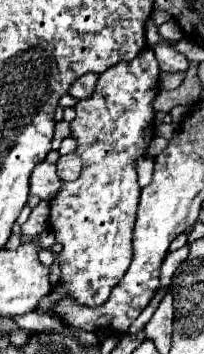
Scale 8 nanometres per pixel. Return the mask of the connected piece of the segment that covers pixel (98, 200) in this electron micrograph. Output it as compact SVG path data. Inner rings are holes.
M144 48L132 62L122 62L108 68L98 76L96 88L90 98L78 100L76 118L70 122L70 136L78 142L76 154L82 160L80 178L64 182L58 196L50 200L50 228L56 242L62 244L58 264L62 270L62 292L76 296L80 304L100 306L108 300L110 288L118 284L132 260L132 228L136 220L136 208L140 198L140 186L136 182L136 160L146 154L150 140L154 138L154 108L152 102L158 94L158 60L152 48Z

